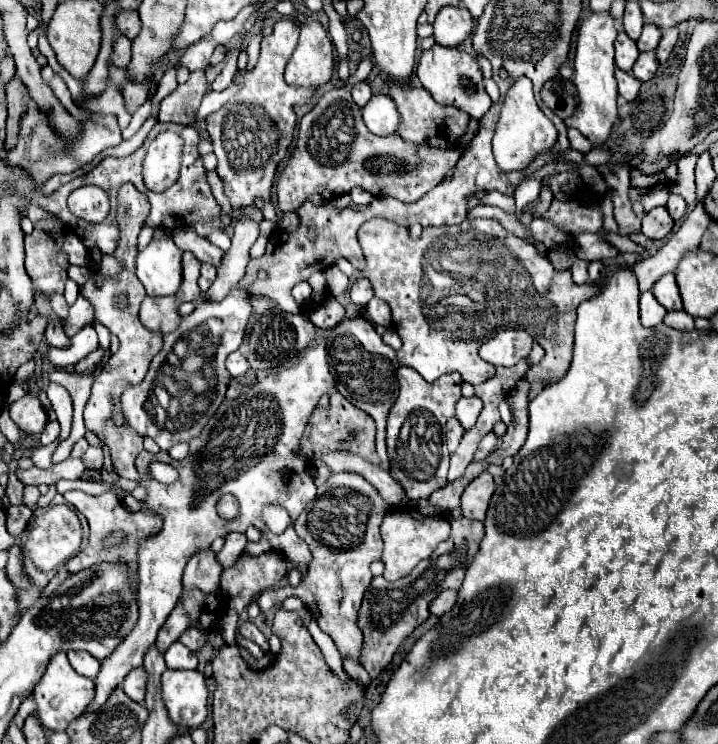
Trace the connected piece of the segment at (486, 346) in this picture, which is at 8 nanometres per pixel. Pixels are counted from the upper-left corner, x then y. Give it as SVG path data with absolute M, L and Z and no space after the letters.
M506 330L482 342L480 356L494 366L514 366L532 350L532 336L524 330Z

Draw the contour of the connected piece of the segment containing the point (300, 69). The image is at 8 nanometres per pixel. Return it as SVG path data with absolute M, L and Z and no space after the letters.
M308 20L308 24L302 24L300 42L294 50L284 80L290 86L296 88L314 88L328 84L332 78L326 78L326 74L332 74L334 62L330 62L330 52L334 50L328 32L320 26L316 20Z

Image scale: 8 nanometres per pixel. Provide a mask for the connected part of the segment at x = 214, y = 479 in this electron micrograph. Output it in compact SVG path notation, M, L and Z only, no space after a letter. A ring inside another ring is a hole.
M316 340L314 346L302 352L302 360L280 374L272 374L244 390L236 400L224 400L210 422L204 426L202 434L190 442L190 456L182 462L172 460L168 452L142 452L136 458L136 470L140 472L140 484L148 488L148 498L144 510L154 510L164 518L164 528L160 534L148 538L140 546L140 588L138 604L142 604L142 614L136 628L118 644L112 656L102 660L102 668L94 678L96 696L86 708L86 712L98 710L110 696L110 692L122 686L126 674L142 666L142 656L148 646L156 642L156 634L166 622L172 608L178 604L182 594L182 572L188 560L210 544L226 536L226 532L246 532L252 524L256 526L272 544L274 550L282 552L288 562L306 566L312 560L306 542L300 540L292 526L282 532L282 536L272 534L262 522L264 504L284 506L292 522L300 516L302 508L316 496L316 486L308 476L306 458L298 454L300 436L308 424L318 398L334 388L334 378L330 376L326 362L326 340ZM152 460L166 462L174 466L180 474L176 484L160 484L148 476L148 464ZM224 494L234 494L240 502L240 516L232 522L222 520L216 514L216 502Z

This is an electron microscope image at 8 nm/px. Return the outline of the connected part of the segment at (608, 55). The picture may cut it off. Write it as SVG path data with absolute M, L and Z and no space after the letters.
M610 12L590 14L582 20L578 28L578 42L576 42L576 58L574 58L574 86L578 88L578 110L574 116L566 118L568 128L576 128L586 136L592 144L606 144L612 126L618 118L616 110L616 78L614 78L614 40L618 30L614 28L614 18Z

